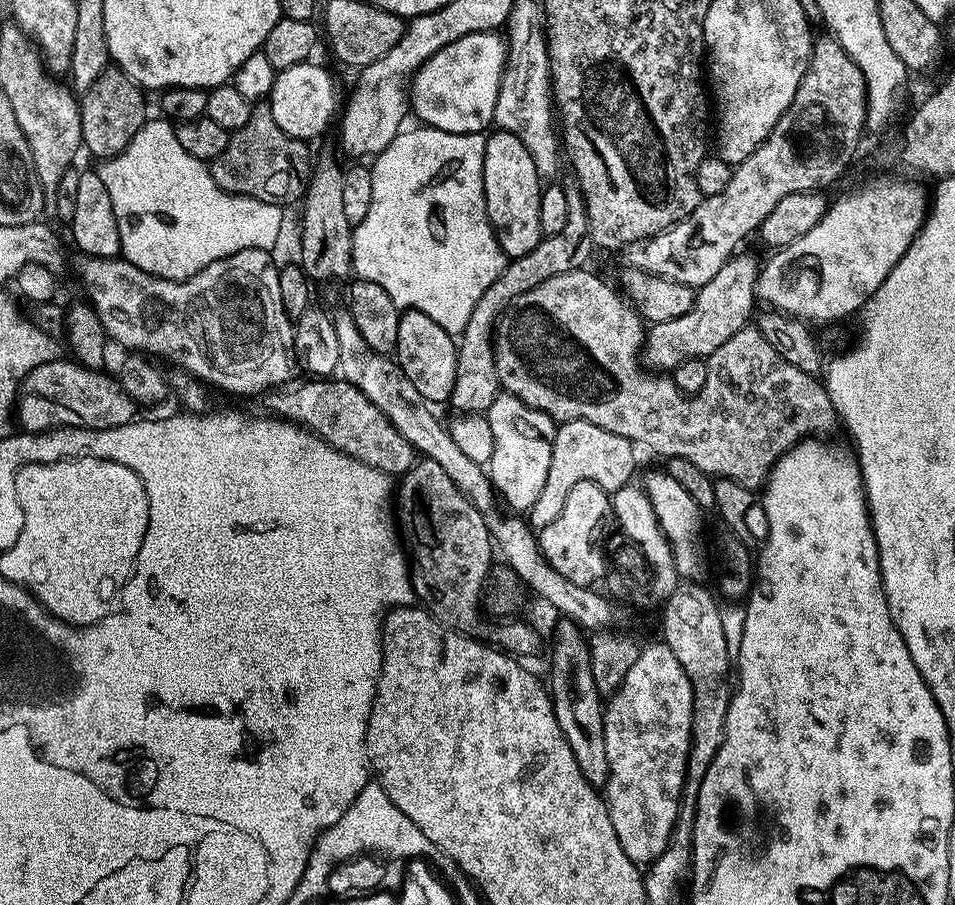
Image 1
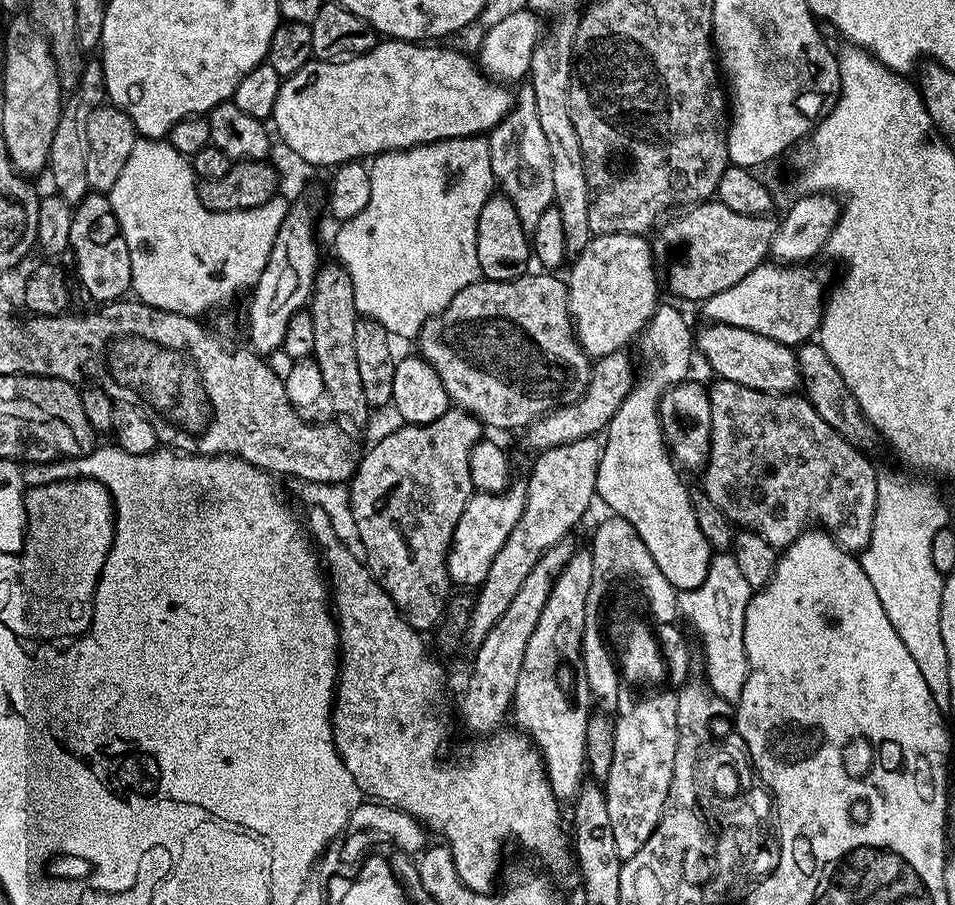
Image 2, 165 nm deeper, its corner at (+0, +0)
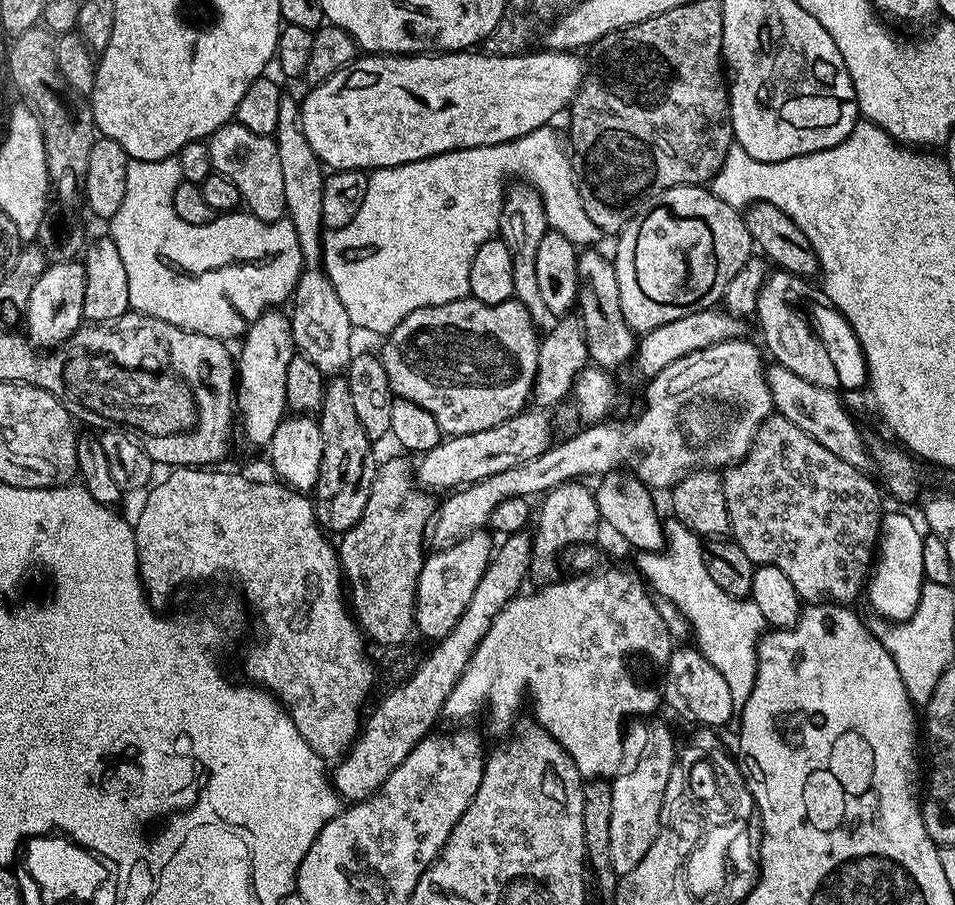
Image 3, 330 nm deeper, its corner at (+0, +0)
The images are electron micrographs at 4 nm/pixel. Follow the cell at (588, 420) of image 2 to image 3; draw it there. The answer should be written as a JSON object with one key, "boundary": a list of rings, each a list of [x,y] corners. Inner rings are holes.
{"boundary":[[[525,410],[498,426],[490,426],[490,430],[449,436],[437,448],[419,457],[420,464],[418,460],[414,475],[421,488],[444,494],[482,478],[502,474],[502,470],[510,470],[510,466],[518,466],[518,462],[530,462],[554,443],[552,420],[548,416],[551,415],[544,410]]]}

